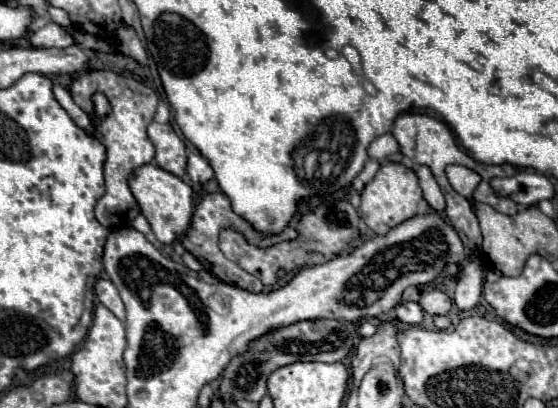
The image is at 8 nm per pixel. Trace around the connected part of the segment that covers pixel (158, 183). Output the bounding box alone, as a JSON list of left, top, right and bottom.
[128,163,192,245]

